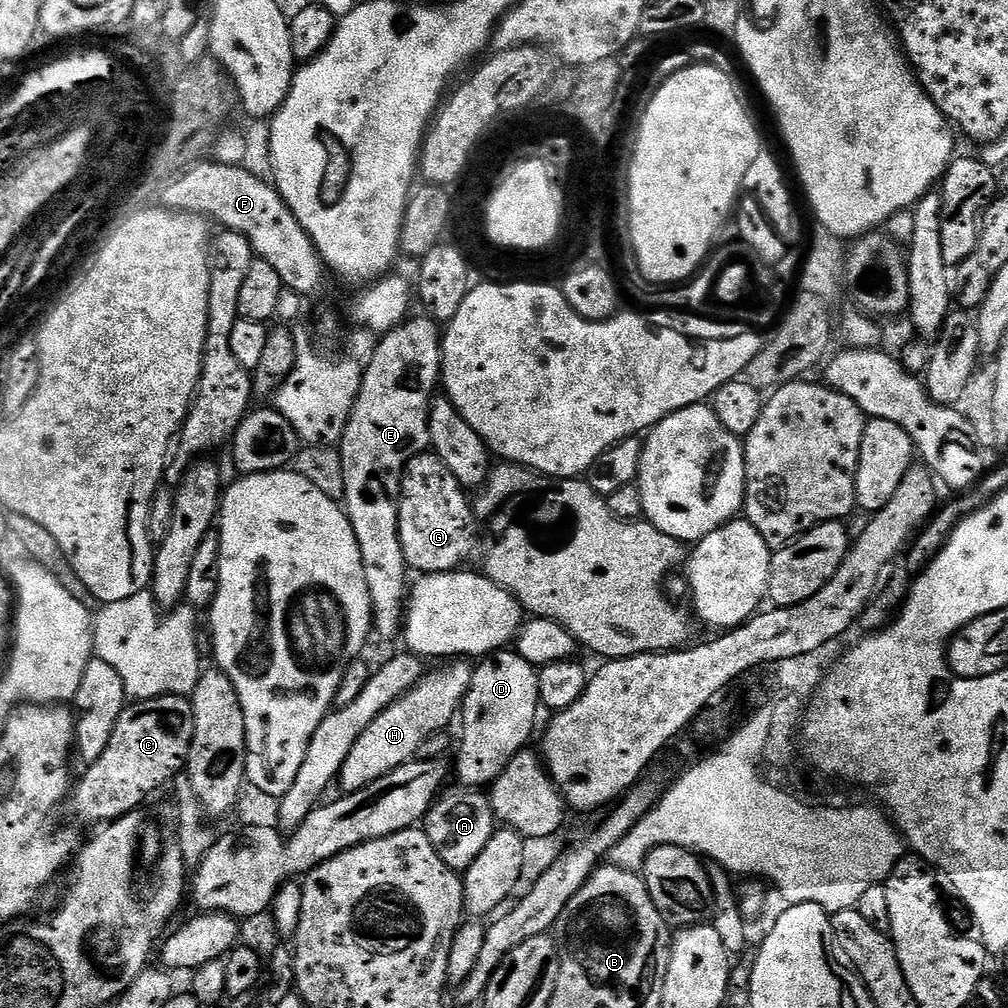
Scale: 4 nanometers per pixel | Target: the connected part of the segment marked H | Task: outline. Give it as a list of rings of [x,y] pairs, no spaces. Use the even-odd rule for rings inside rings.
[[[468,662],[453,664],[456,664],[453,668],[429,671],[403,698],[394,701],[386,710],[382,710],[382,714],[378,714],[378,718],[374,718],[374,722],[370,722],[340,767],[338,784],[344,787],[345,793],[362,790],[378,778],[390,774],[390,770],[408,763],[419,753],[427,739],[443,733],[455,716],[457,719],[464,696],[472,686],[474,668]]]

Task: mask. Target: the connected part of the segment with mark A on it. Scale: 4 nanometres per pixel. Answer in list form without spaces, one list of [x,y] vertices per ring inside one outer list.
[[[456,786],[453,792],[445,791],[433,804],[422,821],[422,831],[430,838],[430,846],[438,850],[438,858],[446,862],[456,872],[464,873],[482,854],[482,846],[490,842],[498,821],[492,814],[492,801],[489,793],[475,788]]]

